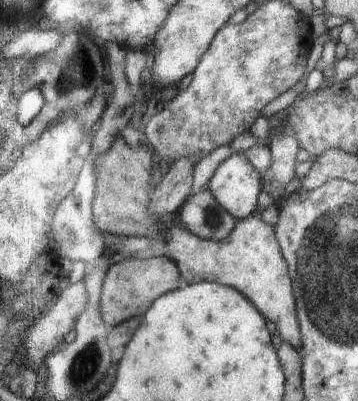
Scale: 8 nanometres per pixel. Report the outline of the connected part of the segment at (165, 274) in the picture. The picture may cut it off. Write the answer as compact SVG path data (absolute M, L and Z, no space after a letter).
M130 257L110 265L103 278L99 298L99 311L104 324L113 328L128 318L142 317L156 299L181 286L181 282L178 282L181 272L178 269L178 265L168 257Z

